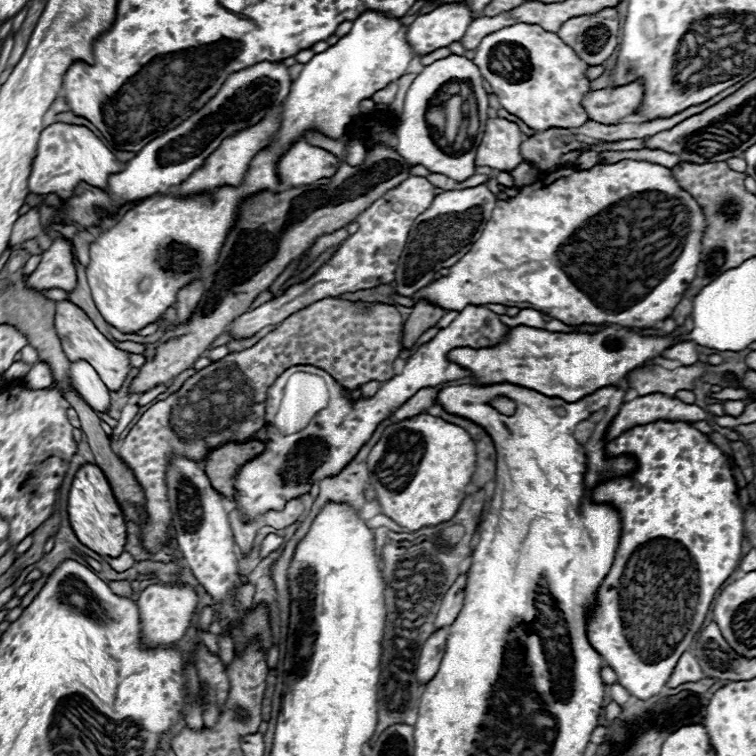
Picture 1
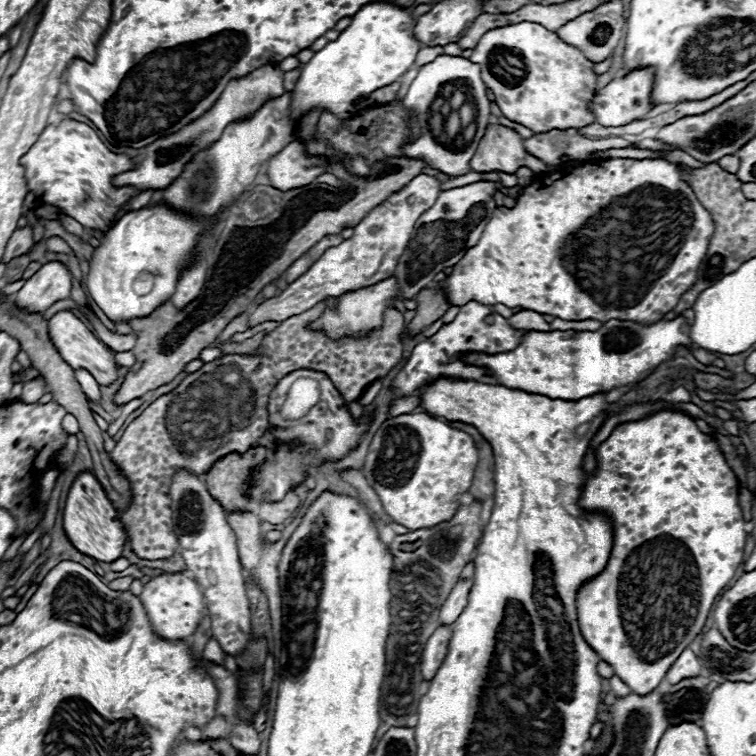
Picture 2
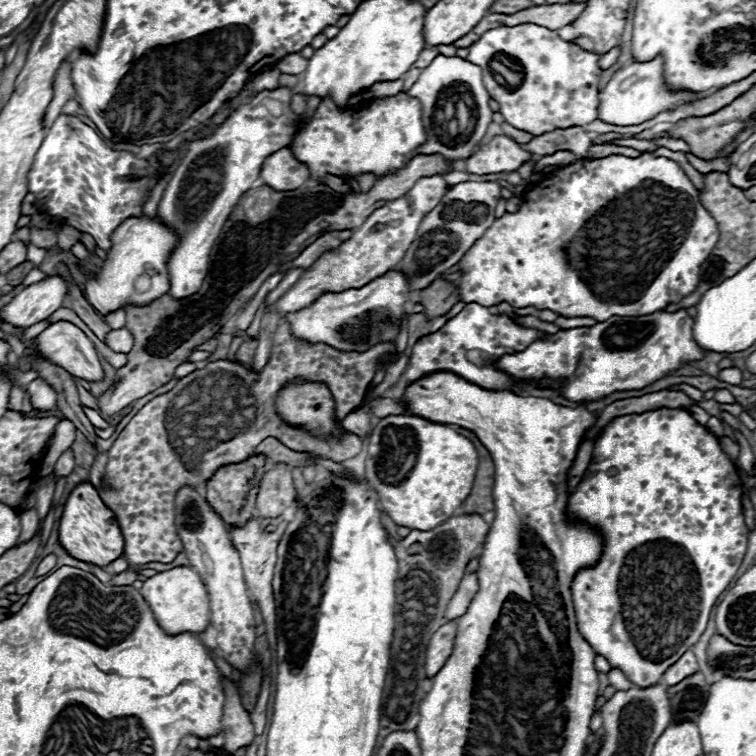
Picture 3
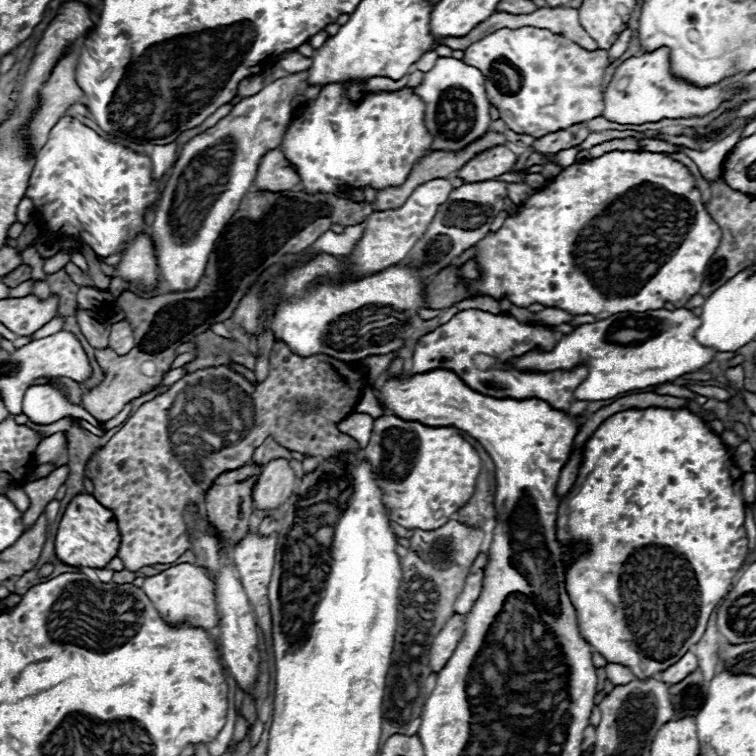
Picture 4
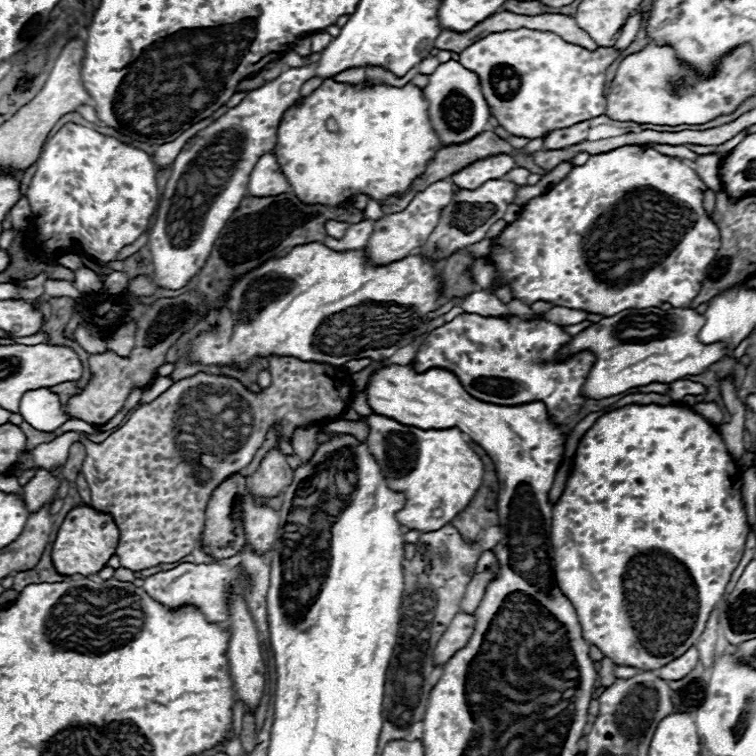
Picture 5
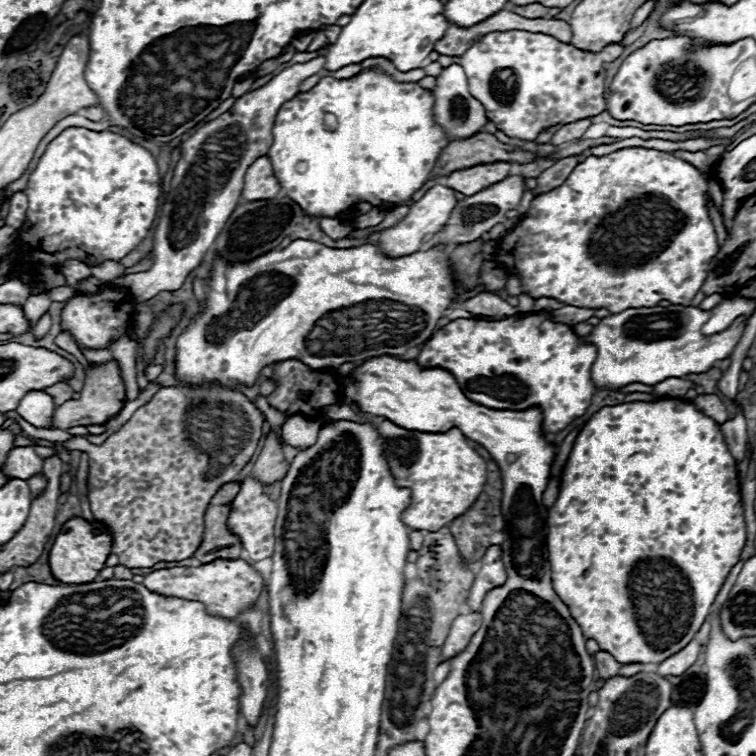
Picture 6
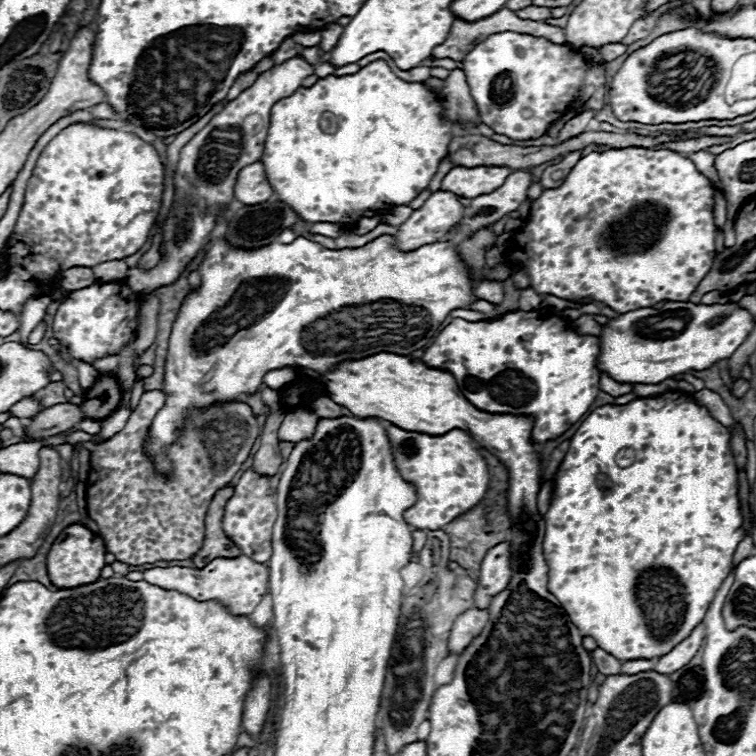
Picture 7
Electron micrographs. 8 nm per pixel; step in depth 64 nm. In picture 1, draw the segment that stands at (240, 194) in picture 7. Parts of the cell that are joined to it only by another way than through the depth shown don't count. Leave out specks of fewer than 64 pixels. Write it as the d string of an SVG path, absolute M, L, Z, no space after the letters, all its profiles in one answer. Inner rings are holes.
M298 140L278 160L278 180L282 186L304 186L334 176L336 168L338 160L330 152Z

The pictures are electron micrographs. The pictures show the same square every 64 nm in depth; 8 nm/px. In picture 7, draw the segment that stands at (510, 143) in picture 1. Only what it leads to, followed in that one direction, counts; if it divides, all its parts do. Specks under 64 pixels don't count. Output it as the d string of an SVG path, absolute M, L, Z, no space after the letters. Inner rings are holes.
M456 166L452 168L440 184L442 192L454 192L462 198L474 198L486 192L492 192L494 188L502 186L512 170L506 166Z

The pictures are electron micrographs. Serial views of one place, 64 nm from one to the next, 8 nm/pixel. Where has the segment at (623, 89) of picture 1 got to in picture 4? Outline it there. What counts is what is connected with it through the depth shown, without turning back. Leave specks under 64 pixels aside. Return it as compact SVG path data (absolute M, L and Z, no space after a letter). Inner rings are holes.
M658 48L654 52L632 56L616 68L612 82L604 90L602 116L618 124L646 124L660 122L664 118L700 118L720 108L722 102L730 100L734 86L736 82L732 82L732 78L722 80L722 84L714 84L710 88L698 88L686 80L674 78L670 70L670 50Z

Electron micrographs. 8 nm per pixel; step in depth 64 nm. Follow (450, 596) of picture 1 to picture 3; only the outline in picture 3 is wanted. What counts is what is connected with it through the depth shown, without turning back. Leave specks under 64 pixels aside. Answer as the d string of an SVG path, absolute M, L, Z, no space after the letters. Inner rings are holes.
M468 572L468 574L462 578L456 594L452 596L452 600L450 600L450 604L448 604L446 618L448 618L448 620L454 620L454 618L462 616L462 614L468 610L468 606L470 606L472 598L476 596L476 592L478 592L478 576L476 576L476 572Z

